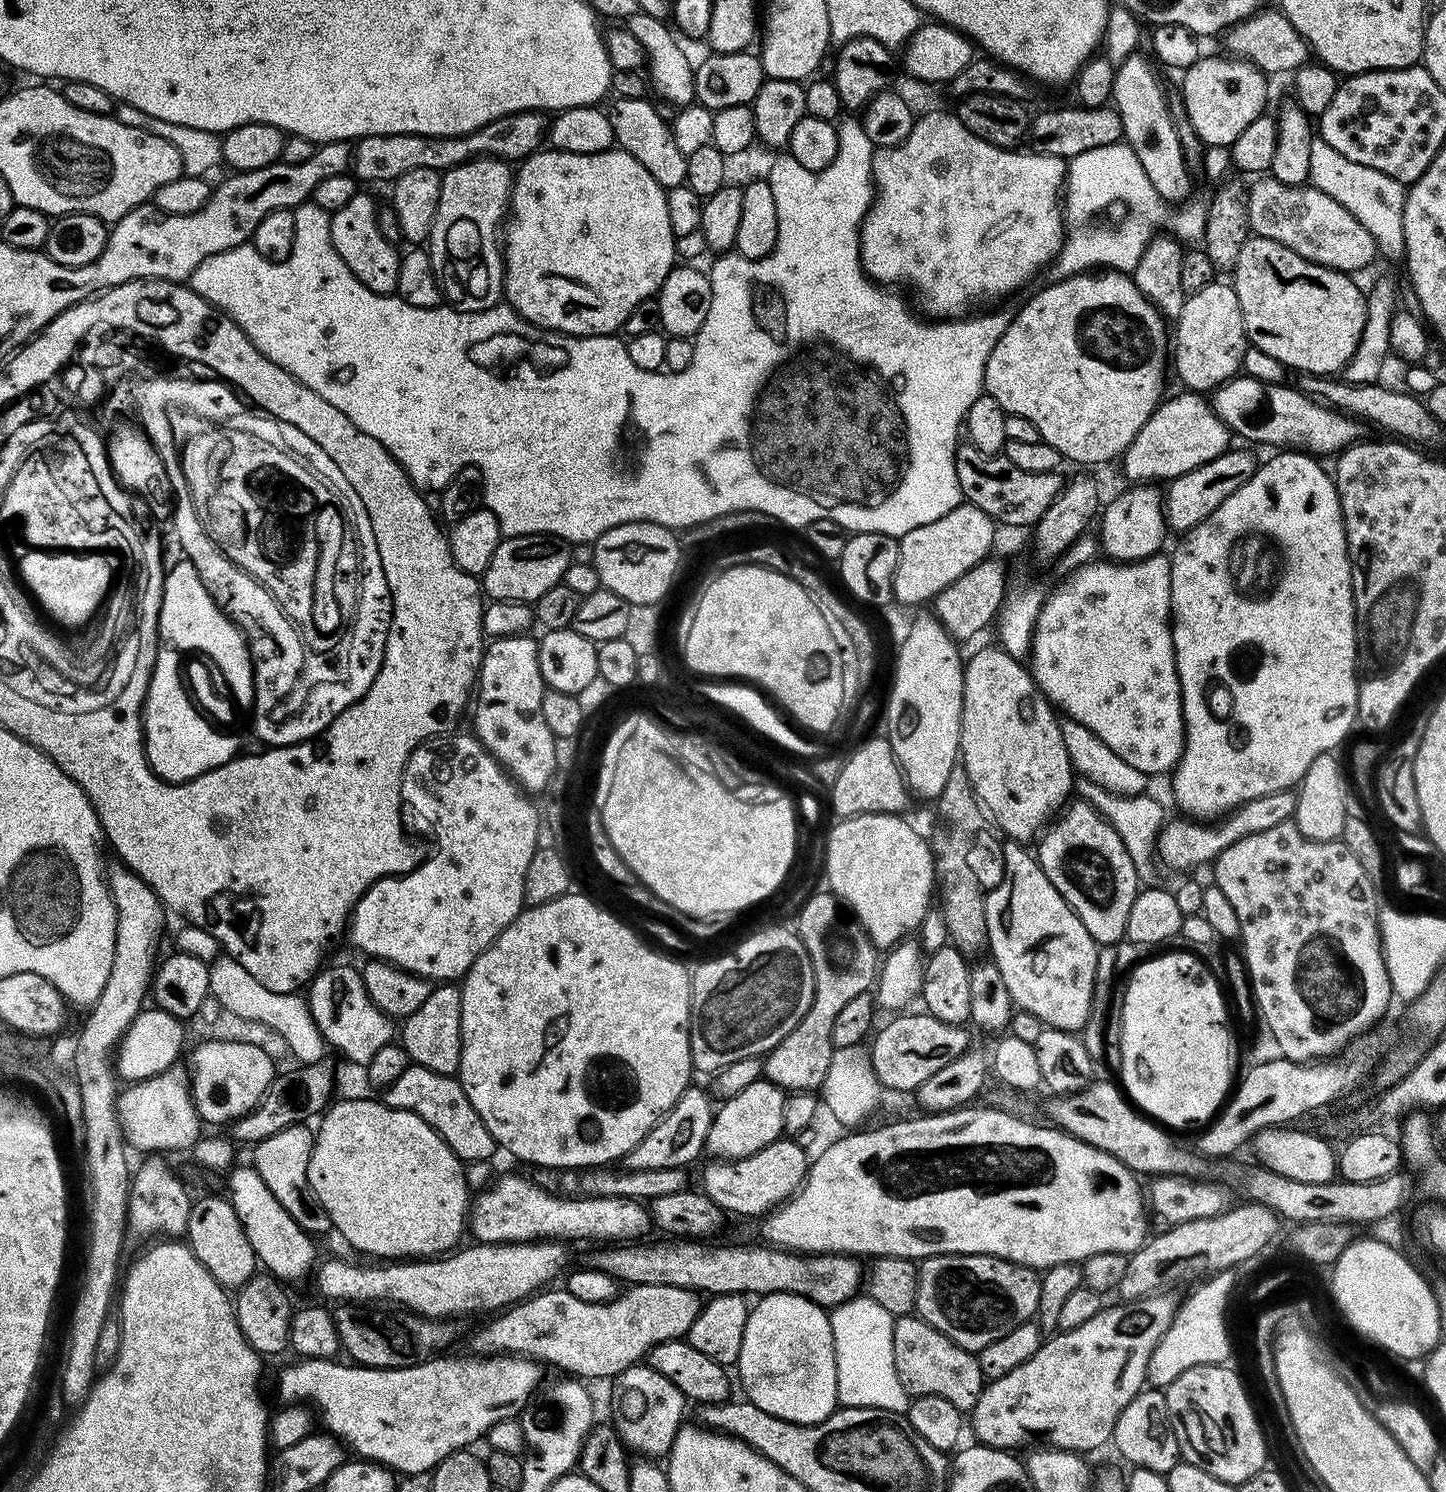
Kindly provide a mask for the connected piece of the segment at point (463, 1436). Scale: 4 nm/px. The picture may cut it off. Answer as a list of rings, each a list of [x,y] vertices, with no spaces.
[[[434,1356],[400,1368],[365,1368],[364,1365],[340,1364],[335,1359],[302,1358],[281,1374],[280,1396],[284,1402],[315,1400],[319,1423],[321,1420],[325,1424],[321,1425],[341,1444],[351,1451],[353,1448],[357,1457],[383,1464],[404,1476],[429,1473],[450,1454],[463,1451],[479,1437],[485,1437],[490,1426],[513,1419],[533,1399],[542,1384],[541,1365],[526,1356],[442,1357]]]

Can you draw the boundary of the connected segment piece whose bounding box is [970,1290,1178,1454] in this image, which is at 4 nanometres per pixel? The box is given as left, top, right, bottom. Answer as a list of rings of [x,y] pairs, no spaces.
[[[1161,1290],[1150,1296],[1143,1296],[1137,1300],[1127,1302],[1115,1302],[1109,1306],[1101,1307],[1098,1314],[1094,1314],[1086,1322],[1082,1322],[1082,1326],[1060,1330],[1051,1338],[1045,1339],[1040,1345],[1040,1349],[1030,1357],[1026,1362],[1022,1362],[1022,1366],[1014,1366],[1014,1370],[1010,1370],[1010,1374],[1006,1374],[1002,1378],[993,1380],[983,1385],[983,1392],[977,1400],[977,1404],[970,1411],[970,1432],[977,1436],[981,1445],[990,1448],[999,1448],[1001,1450],[1017,1450],[1023,1444],[1032,1444],[1035,1440],[1041,1440],[1041,1445],[1059,1448],[1065,1452],[1074,1452],[1077,1454],[1089,1454],[1095,1448],[1100,1448],[1105,1443],[1111,1441],[1114,1434],[1114,1426],[1118,1422],[1118,1414],[1122,1414],[1122,1410],[1126,1410],[1126,1406],[1135,1398],[1145,1387],[1148,1378],[1148,1367],[1150,1366],[1150,1358],[1154,1354],[1154,1350],[1158,1346],[1158,1342],[1166,1334],[1166,1330],[1172,1324],[1172,1320],[1176,1317],[1176,1309],[1178,1300],[1172,1296],[1167,1296],[1167,1291]]]

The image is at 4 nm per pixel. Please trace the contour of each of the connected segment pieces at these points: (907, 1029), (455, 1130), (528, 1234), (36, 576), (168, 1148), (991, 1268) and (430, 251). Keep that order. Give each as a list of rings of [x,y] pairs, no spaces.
[[[920,1010],[917,1016],[896,1014],[880,1033],[871,1037],[870,1059],[879,1087],[892,1092],[915,1093],[916,1088],[931,1075],[954,1062],[970,1047],[967,1027],[964,1024],[947,1024]]]
[[[409,1066],[398,1082],[383,1089],[382,1100],[391,1108],[418,1114],[418,1118],[425,1120],[462,1162],[491,1161],[495,1152],[498,1152],[496,1140],[490,1130],[486,1130],[486,1122],[478,1118],[478,1110],[470,1106],[470,1098],[466,1098],[466,1090],[462,1090],[456,1076],[443,1076],[434,1074],[434,1070]]]
[[[500,1176],[471,1201],[470,1232],[482,1244],[527,1244],[529,1242],[569,1242],[568,1240],[608,1240],[604,1242],[632,1242],[644,1238],[653,1227],[649,1209],[639,1200],[617,1196],[586,1196],[569,1198],[539,1188],[535,1179],[524,1176]]]
[[[28,550],[20,564],[18,560],[18,576],[31,599],[41,609],[44,607],[57,625],[80,630],[101,611],[114,584],[112,568],[100,556],[103,555],[77,554],[72,550]]]
[[[180,1066],[159,1072],[148,1080],[129,1083],[128,1088],[116,1097],[118,1122],[124,1139],[133,1148],[141,1148],[144,1154],[169,1154],[179,1148],[191,1149],[202,1135],[202,1121],[192,1100],[190,1076]]]
[[[925,1256],[918,1264],[915,1315],[968,1352],[979,1354],[990,1342],[1029,1323],[1038,1310],[1040,1276],[1025,1264],[997,1256]]]
[[[490,156],[457,164],[440,177],[438,210],[428,231],[426,251],[443,299],[459,312],[481,312],[501,303],[504,257],[498,233],[510,208],[513,179],[513,169],[505,161]]]

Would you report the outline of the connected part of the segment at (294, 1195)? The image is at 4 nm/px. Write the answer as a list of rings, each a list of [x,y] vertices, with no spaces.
[[[307,1123],[286,1126],[286,1130],[278,1130],[278,1134],[270,1134],[262,1142],[258,1142],[251,1149],[251,1167],[255,1168],[258,1178],[266,1182],[270,1189],[270,1194],[282,1202],[282,1210],[302,1226],[302,1230],[309,1234],[316,1232],[333,1231],[330,1214],[326,1214],[324,1207],[316,1200],[316,1195],[312,1193],[310,1178],[308,1177],[308,1167],[312,1151],[316,1145],[316,1133]]]

